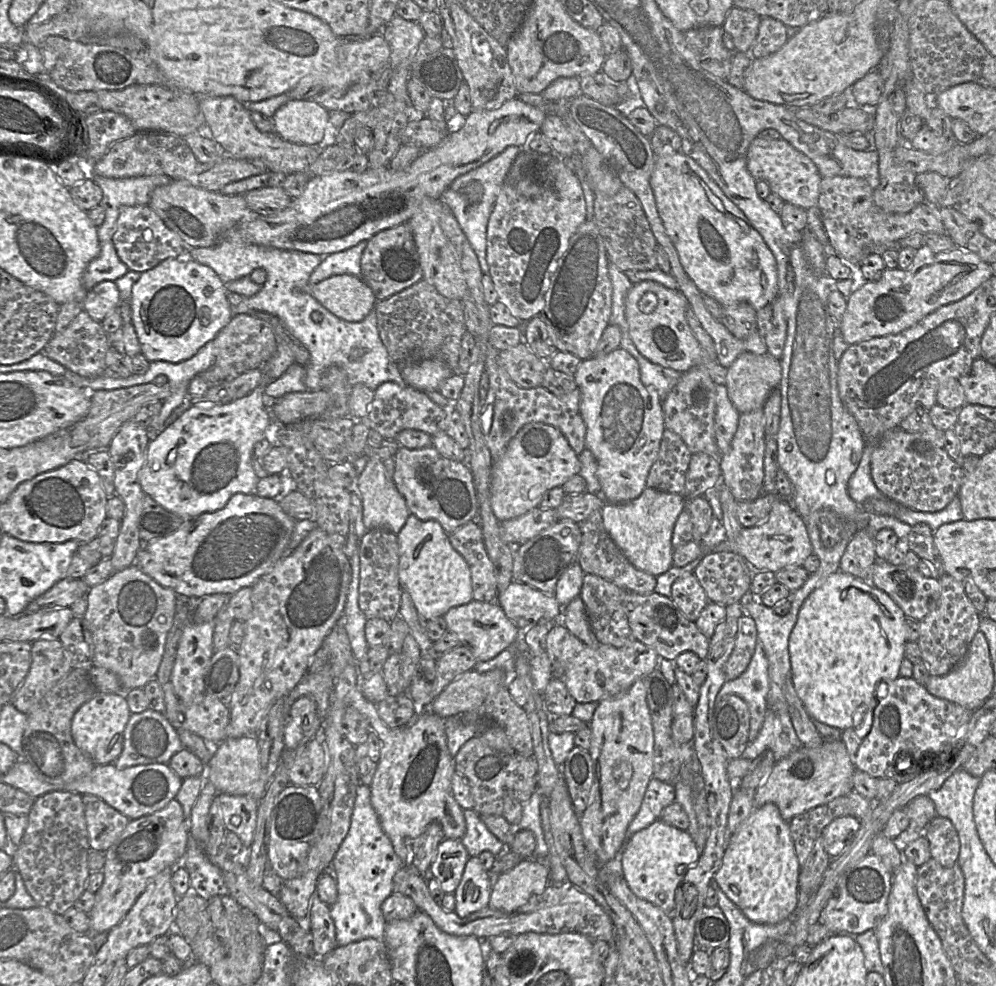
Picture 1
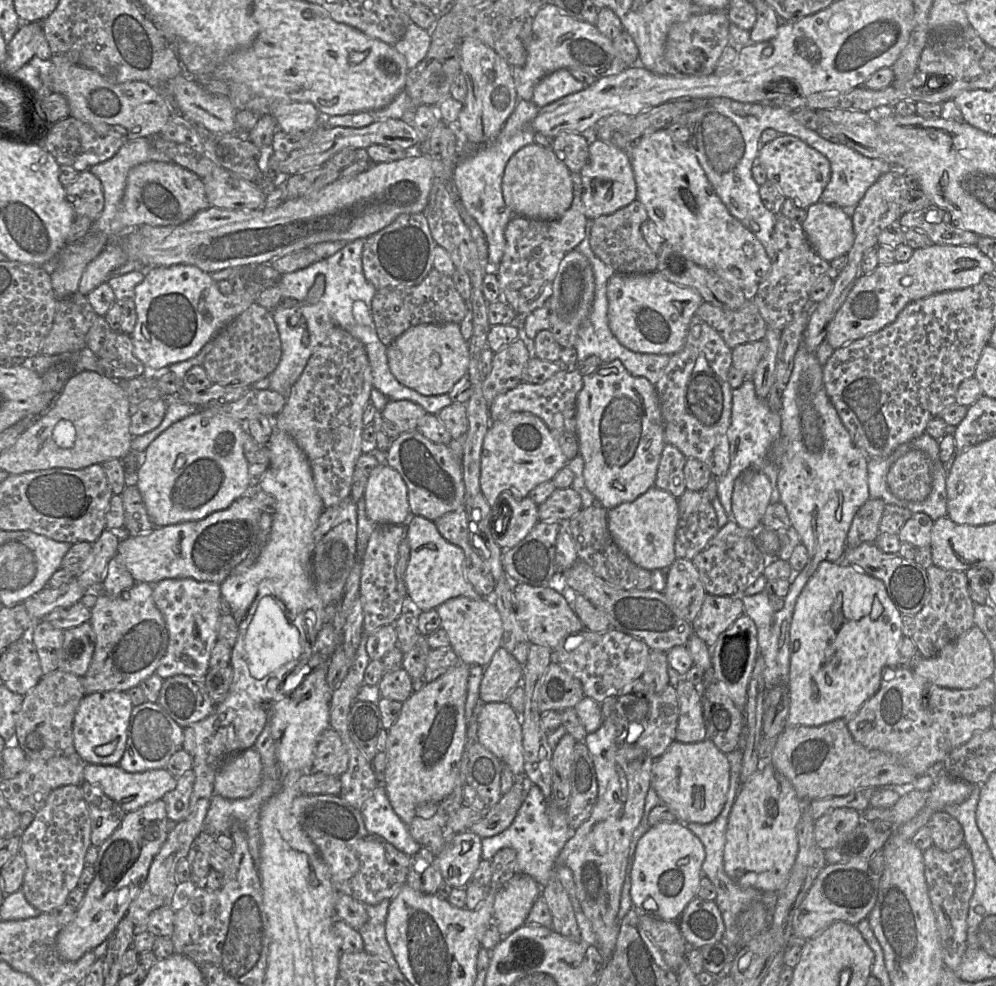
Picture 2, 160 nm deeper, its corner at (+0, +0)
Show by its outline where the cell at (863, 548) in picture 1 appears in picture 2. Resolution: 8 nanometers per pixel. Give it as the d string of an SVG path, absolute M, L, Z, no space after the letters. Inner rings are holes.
M869 498L857 511L847 535L847 548L855 548L864 542L876 541L879 524L884 516L886 503L881 499Z

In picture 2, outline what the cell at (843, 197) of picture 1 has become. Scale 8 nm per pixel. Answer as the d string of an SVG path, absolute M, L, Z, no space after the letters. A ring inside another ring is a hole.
M936 205L903 214L898 225L924 232L932 244L976 245L979 239L977 234L954 225L950 213Z

